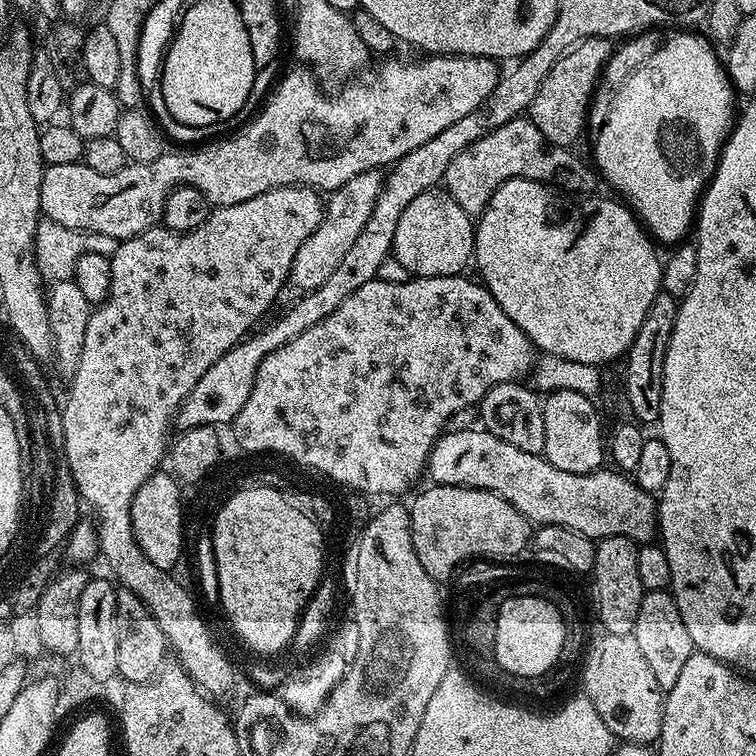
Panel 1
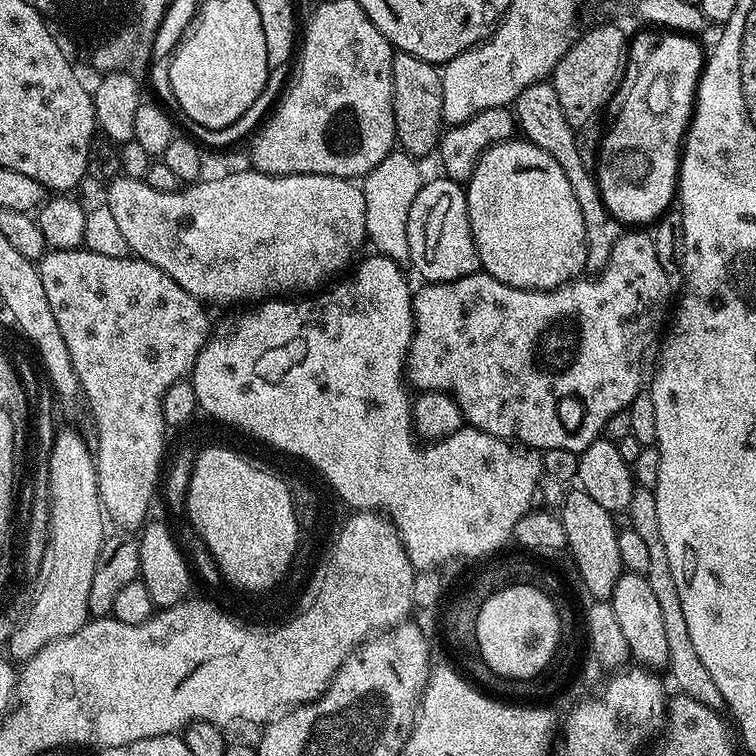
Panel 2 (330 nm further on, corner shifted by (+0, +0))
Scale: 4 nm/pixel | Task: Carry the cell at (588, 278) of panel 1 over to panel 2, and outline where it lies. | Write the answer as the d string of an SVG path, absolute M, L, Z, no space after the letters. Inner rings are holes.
M513 138L504 140L501 144L495 144L480 157L478 166L474 170L471 180L466 184L466 195L468 198L468 217L472 223L472 237L476 243L476 253L480 255L480 263L483 271L489 272L498 282L502 282L511 288L530 288L533 290L547 290L550 288L560 288L570 280L575 280L585 271L584 263L587 258L587 238L586 228L583 226L582 212L578 206L578 199L575 198L574 190L566 180L566 175L562 172L555 158L540 149L537 144L523 138Z

